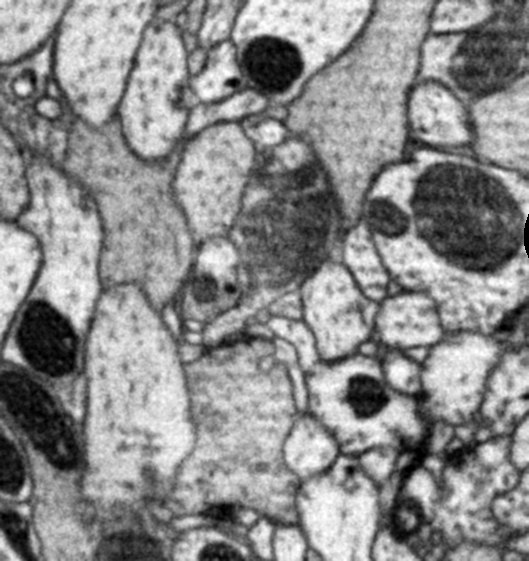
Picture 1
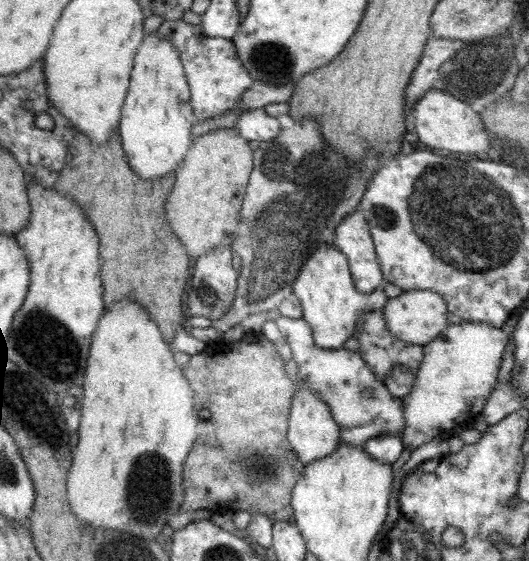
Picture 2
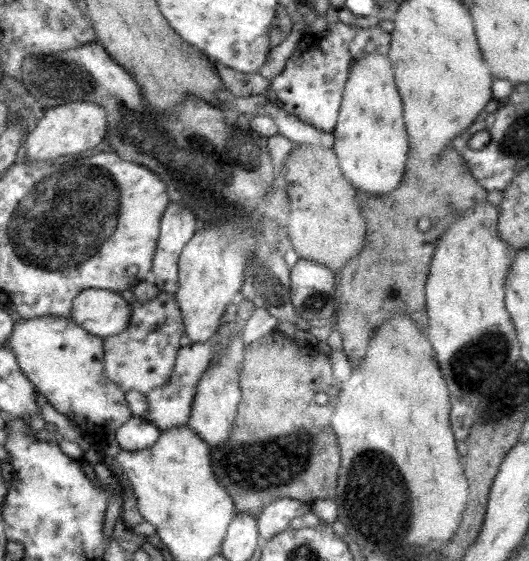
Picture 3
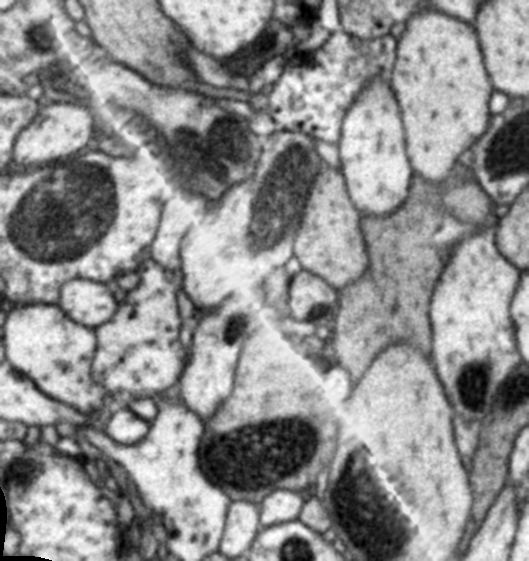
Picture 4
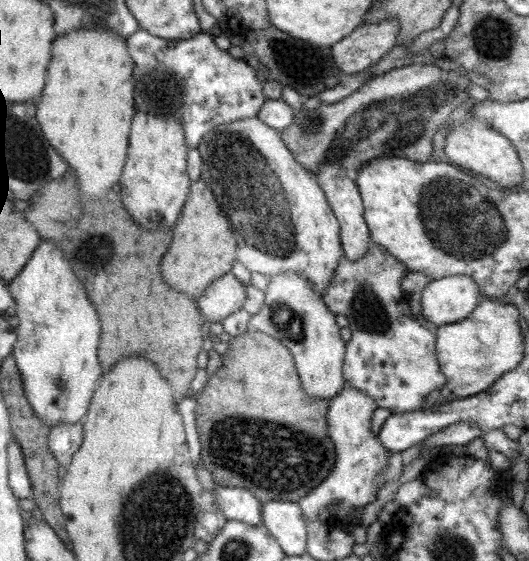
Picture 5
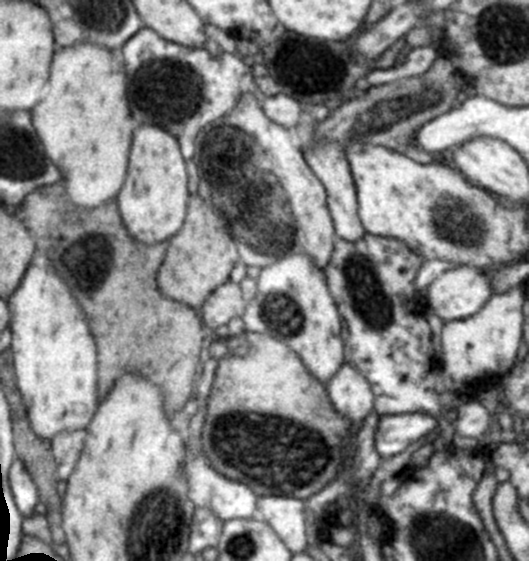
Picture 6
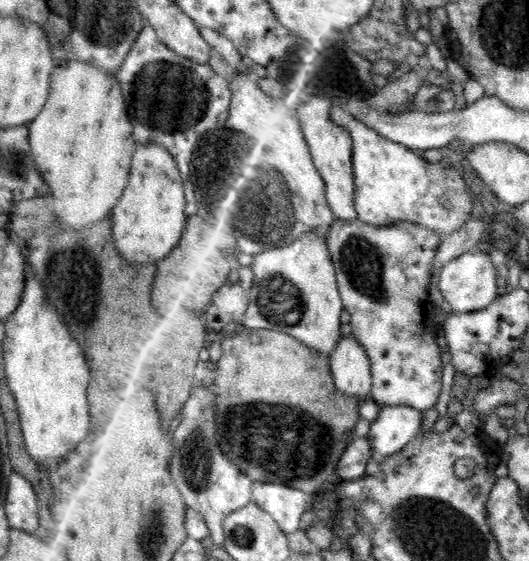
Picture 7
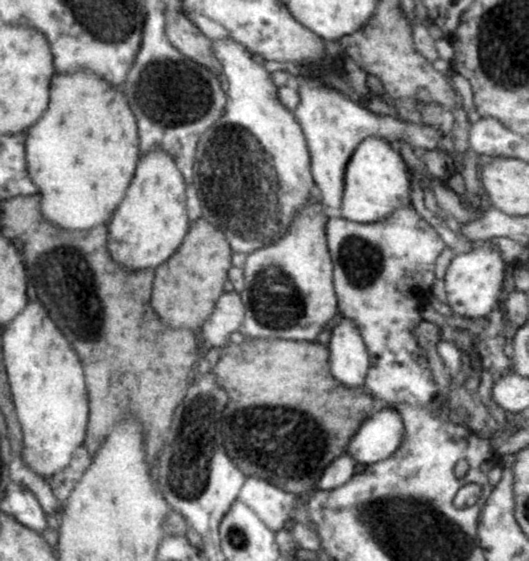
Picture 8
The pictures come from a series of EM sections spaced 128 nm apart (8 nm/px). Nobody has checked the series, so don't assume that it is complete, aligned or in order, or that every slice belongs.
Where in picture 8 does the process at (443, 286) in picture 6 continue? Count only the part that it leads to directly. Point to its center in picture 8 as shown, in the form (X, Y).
(475, 280)

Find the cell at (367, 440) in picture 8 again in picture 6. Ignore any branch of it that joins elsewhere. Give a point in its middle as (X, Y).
(395, 434)

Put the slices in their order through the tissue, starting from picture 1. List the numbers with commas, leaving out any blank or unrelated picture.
1, 2, 3, 4, 5, 6, 7, 8

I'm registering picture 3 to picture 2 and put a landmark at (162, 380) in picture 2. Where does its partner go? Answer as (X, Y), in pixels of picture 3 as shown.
(366, 380)

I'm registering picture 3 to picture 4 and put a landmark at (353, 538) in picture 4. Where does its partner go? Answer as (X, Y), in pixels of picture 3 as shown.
(356, 542)

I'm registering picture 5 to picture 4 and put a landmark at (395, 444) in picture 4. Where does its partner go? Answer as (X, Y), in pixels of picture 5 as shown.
(135, 439)

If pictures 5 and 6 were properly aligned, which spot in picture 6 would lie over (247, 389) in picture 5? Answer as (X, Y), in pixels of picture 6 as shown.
(247, 389)

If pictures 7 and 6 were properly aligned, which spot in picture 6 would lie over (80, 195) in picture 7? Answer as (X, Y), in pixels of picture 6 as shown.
(83, 189)

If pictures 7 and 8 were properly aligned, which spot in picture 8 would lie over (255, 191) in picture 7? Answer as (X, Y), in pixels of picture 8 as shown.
(254, 198)

